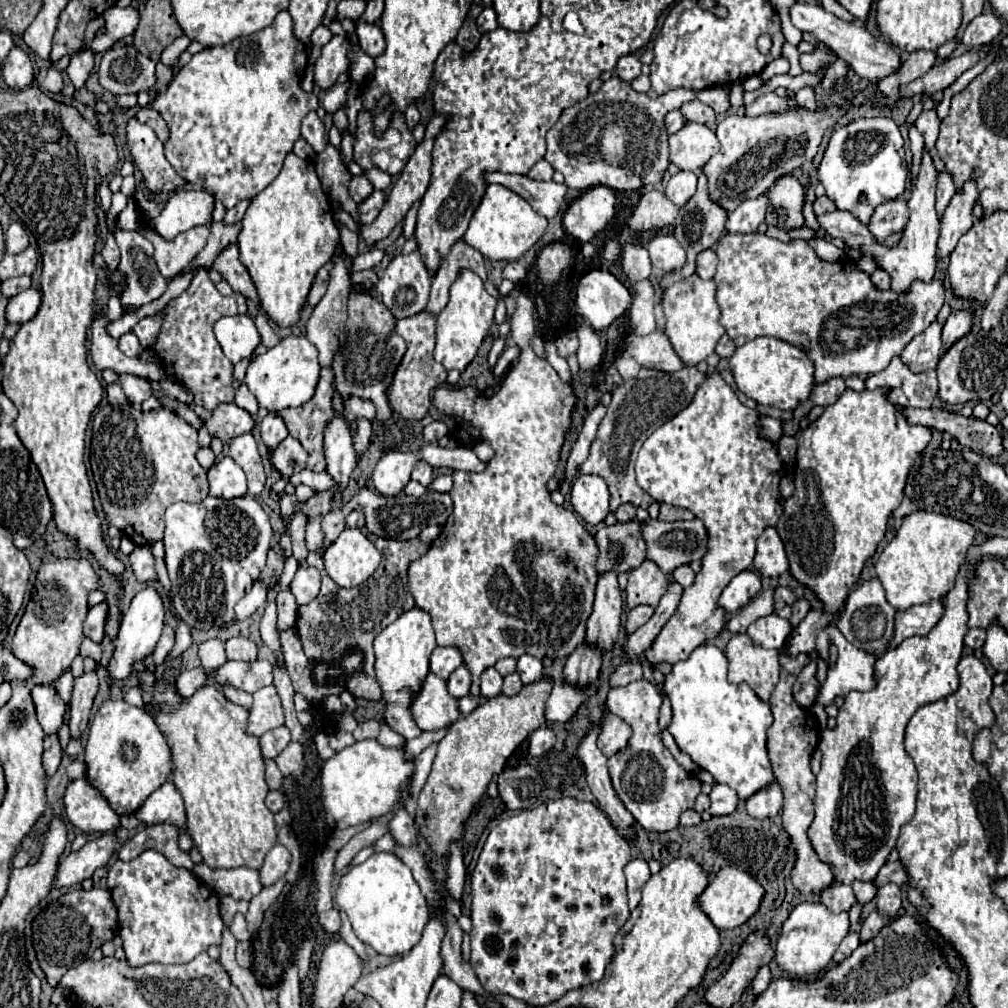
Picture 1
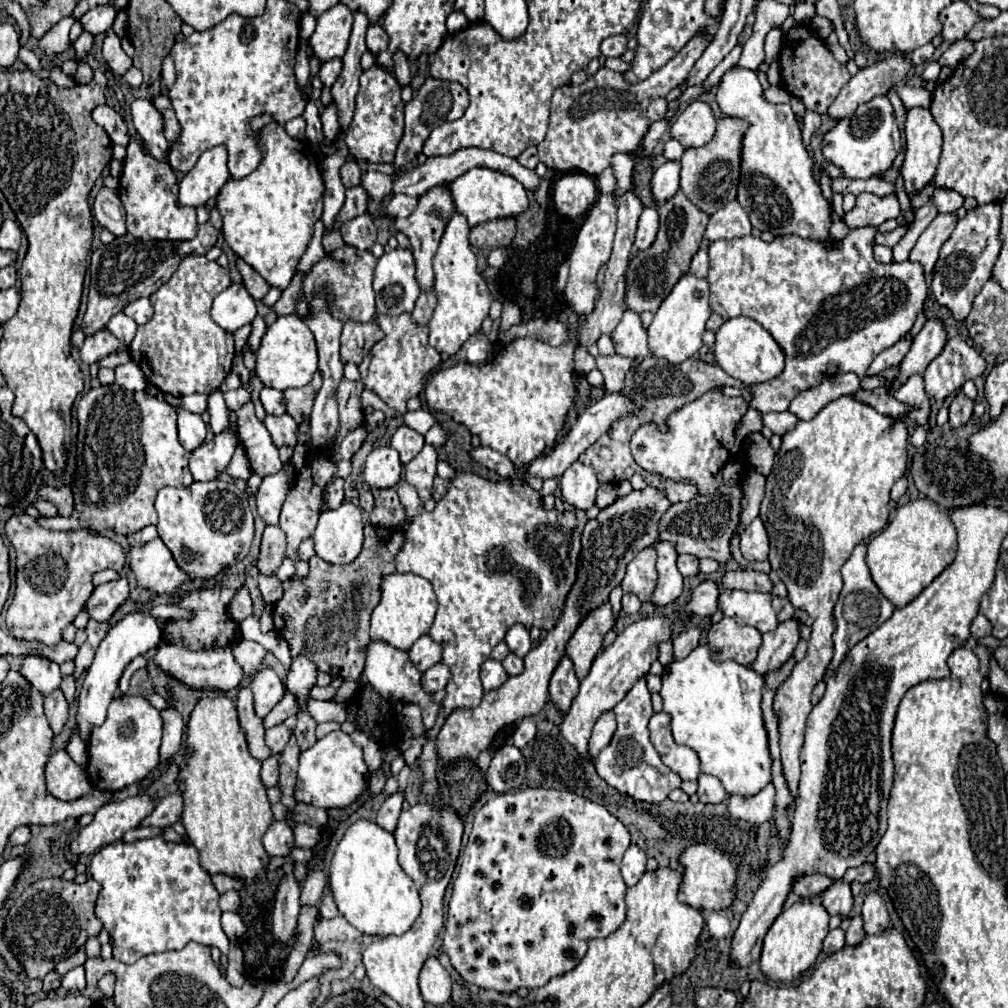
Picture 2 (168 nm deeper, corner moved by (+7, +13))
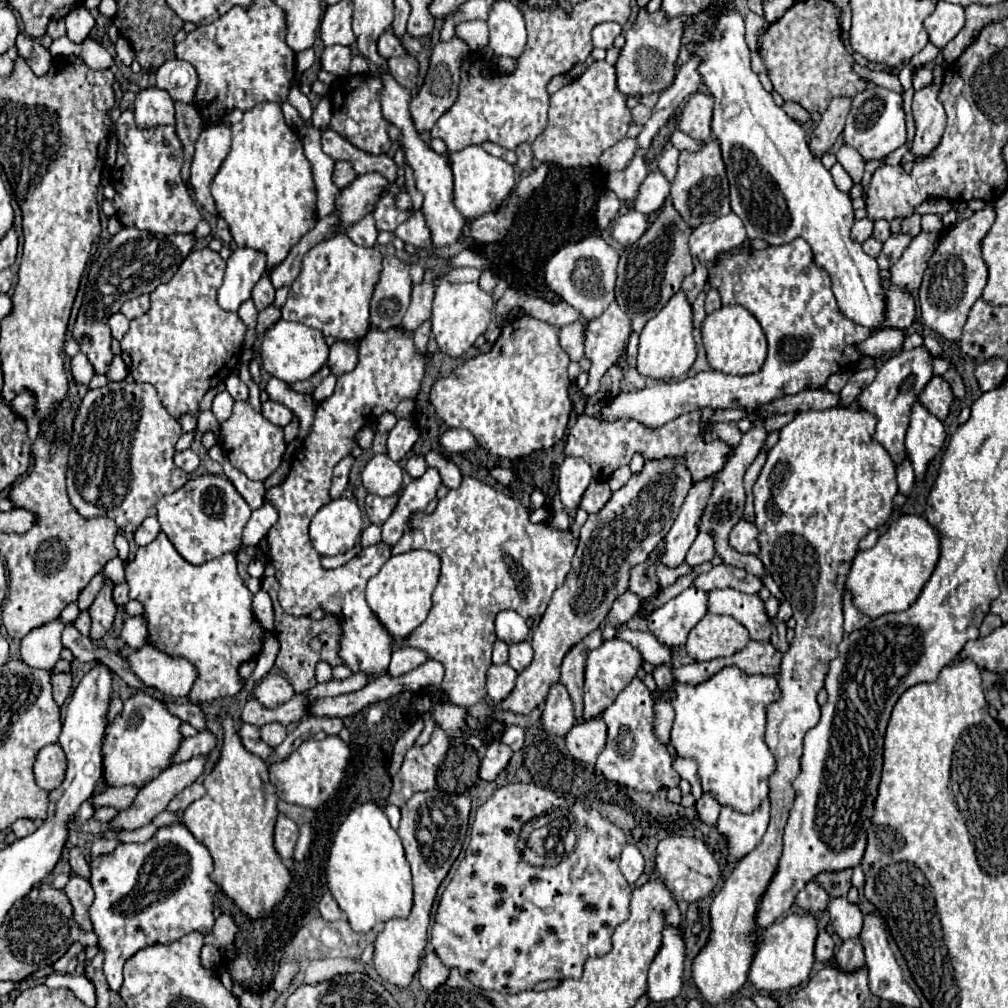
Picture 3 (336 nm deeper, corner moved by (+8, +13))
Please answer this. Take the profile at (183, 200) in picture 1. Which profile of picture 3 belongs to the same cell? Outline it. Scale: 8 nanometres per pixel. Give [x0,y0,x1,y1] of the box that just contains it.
[192,122,230,212]

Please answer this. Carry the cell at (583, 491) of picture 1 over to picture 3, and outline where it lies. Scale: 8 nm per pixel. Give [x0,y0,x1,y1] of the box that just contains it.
[558,458,592,508]

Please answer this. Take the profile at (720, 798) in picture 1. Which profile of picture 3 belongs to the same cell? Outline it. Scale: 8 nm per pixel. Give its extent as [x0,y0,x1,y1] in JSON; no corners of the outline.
[696,794,720,826]

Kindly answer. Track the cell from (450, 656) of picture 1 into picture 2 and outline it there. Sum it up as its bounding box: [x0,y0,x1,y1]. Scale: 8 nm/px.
[409,636,443,670]

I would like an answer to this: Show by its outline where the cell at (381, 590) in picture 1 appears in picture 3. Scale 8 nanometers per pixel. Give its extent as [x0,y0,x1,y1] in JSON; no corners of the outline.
[262,578,344,692]

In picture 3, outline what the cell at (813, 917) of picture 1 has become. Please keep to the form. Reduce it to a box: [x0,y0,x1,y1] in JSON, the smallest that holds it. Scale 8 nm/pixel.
[748,914,818,992]

